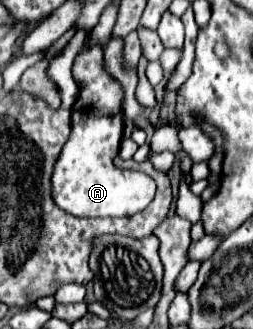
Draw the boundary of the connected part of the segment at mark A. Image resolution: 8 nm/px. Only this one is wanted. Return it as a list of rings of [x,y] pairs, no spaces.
[[[103,47],[81,49],[73,61],[79,95],[71,107],[71,137],[53,171],[53,201],[77,217],[127,217],[141,213],[155,197],[155,181],[139,171],[119,169],[113,159],[123,137],[123,87],[105,69]]]

